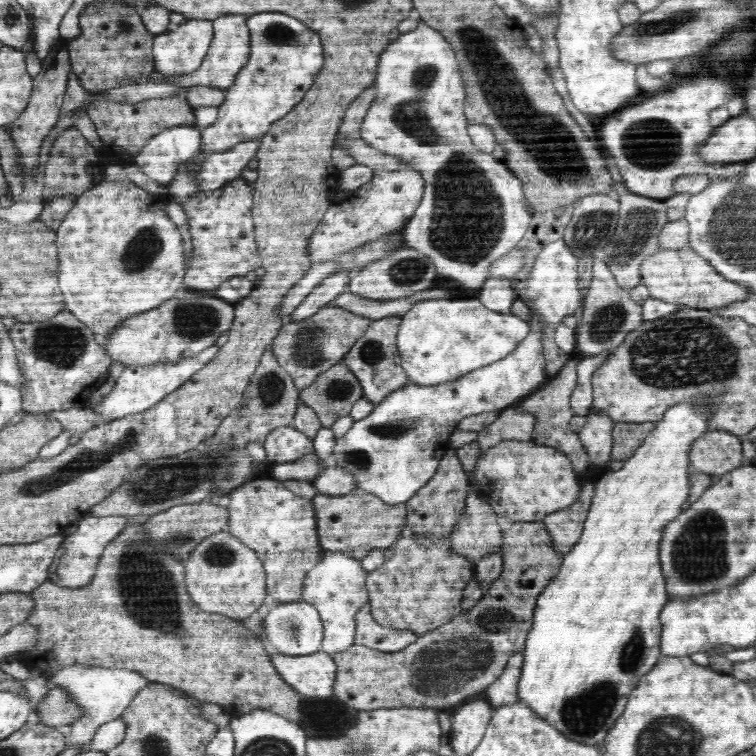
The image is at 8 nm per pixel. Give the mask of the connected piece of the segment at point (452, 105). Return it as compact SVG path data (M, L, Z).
M420 22L418 26L408 33L401 34L396 40L390 42L391 44L385 49L385 52L380 56L380 62L378 62L378 72L374 78L374 91L376 91L376 98L374 102L370 104L368 112L362 119L360 134L361 139L367 142L371 147L379 150L382 154L387 156L393 156L400 162L405 162L407 166L411 166L412 169L418 171L423 176L425 184L425 190L423 192L422 200L415 210L415 213L409 218L409 221L402 228L402 235L404 235L404 244L408 248L416 248L420 250L422 254L430 256L432 262L436 264L436 270L442 278L450 280L450 282L456 282L460 286L452 286L452 288L466 288L466 290L476 290L472 294L478 294L482 289L486 278L500 278L512 280L517 276L522 266L524 266L524 252L518 251L516 246L524 238L526 229L530 224L533 211L531 205L527 201L525 192L522 188L522 181L514 176L514 173L505 165L503 160L494 158L492 153L484 154L480 152L471 141L467 128L469 127L468 119L465 117L464 102L465 102L465 84L459 71L459 62L457 57L451 48L451 45L444 38L442 33L438 30L426 25L426 23Z

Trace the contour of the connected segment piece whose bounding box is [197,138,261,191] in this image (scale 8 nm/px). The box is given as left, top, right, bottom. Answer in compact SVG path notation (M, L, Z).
M261 138L240 142L222 152L206 153L197 172L197 185L202 191L215 191L240 177L242 168L256 157Z

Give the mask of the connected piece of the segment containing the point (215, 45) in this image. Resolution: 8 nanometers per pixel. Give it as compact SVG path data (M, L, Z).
M223 14L212 21L214 34L210 44L208 55L202 60L198 70L178 76L178 78L163 78L159 72L152 72L150 74L150 81L164 83L172 83L180 86L207 86L216 87L217 89L227 89L234 84L236 74L240 69L246 66L248 58L250 58L251 43L250 31L247 27L247 18L249 15L245 14Z

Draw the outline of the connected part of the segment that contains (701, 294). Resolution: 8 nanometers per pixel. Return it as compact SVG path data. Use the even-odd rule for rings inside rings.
M661 247L642 262L640 275L641 284L648 288L652 298L659 302L676 303L698 310L712 311L730 304L741 304L752 295L748 289L722 277L718 270L714 270L706 259L690 247L682 250L664 250Z

